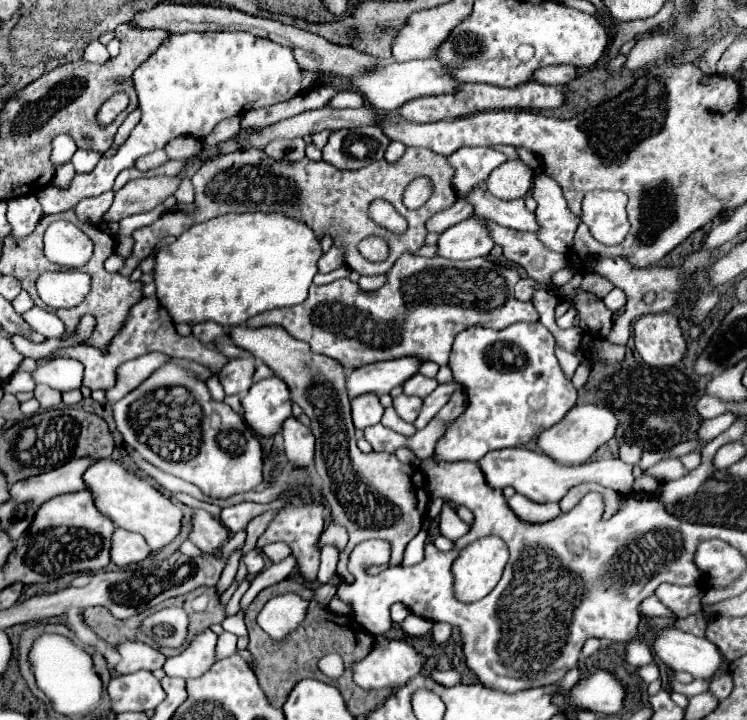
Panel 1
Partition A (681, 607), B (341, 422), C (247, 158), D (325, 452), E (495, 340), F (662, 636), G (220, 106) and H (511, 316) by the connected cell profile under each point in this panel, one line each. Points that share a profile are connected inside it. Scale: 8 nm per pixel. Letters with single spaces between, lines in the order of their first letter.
A
B D
C
E
F
G
H

